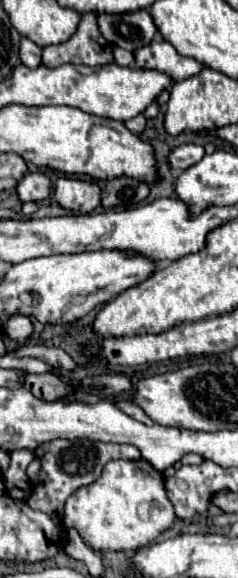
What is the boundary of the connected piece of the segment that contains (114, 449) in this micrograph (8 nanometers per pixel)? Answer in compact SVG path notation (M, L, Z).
M56 439L56 441L46 441L44 445L38 445L34 463L32 467L28 467L28 473L32 477L32 491L28 497L28 505L32 509L48 513L56 521L62 521L64 501L76 489L94 483L100 477L102 467L112 459L138 461L140 451L134 445L114 445L114 443L100 443L100 441L88 441L88 439L78 439L78 441Z

